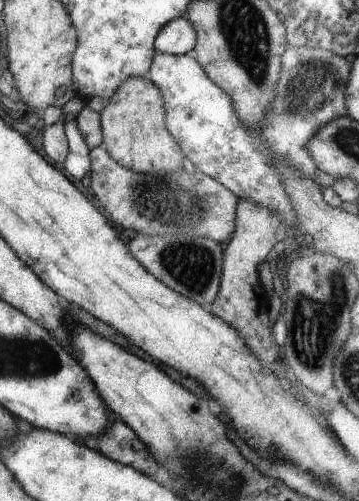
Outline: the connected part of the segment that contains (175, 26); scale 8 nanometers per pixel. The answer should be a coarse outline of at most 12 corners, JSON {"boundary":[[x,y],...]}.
{"boundary":[[186,17],[170,20],[155,51],[191,54],[197,32]]}

